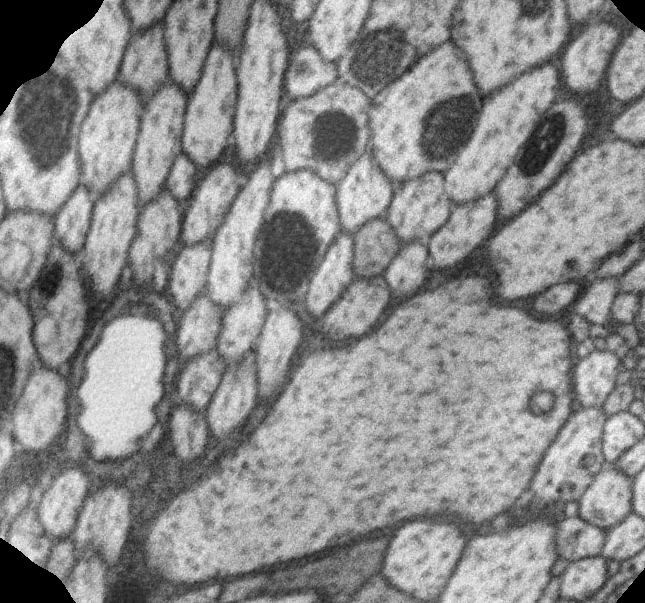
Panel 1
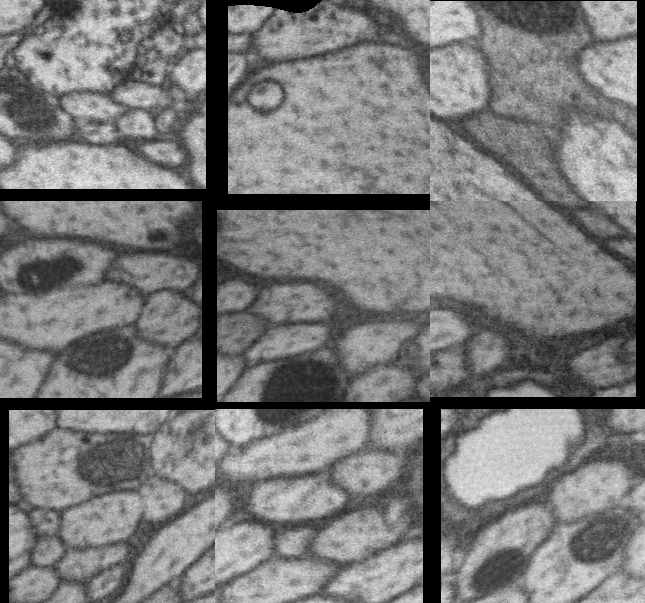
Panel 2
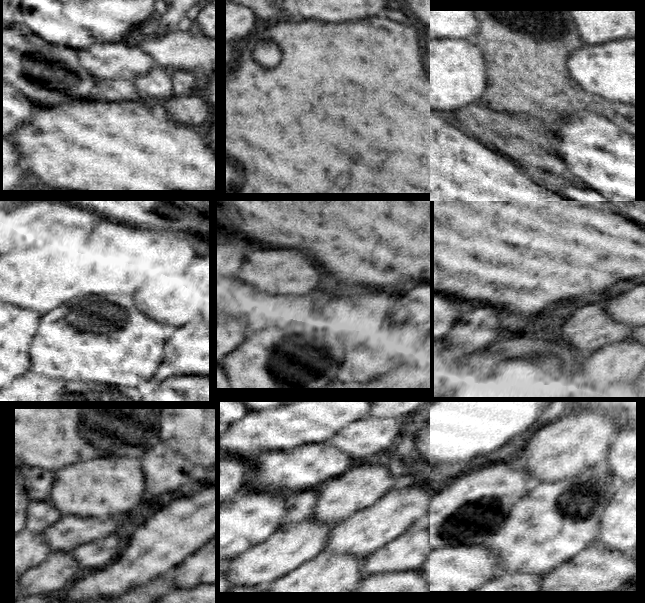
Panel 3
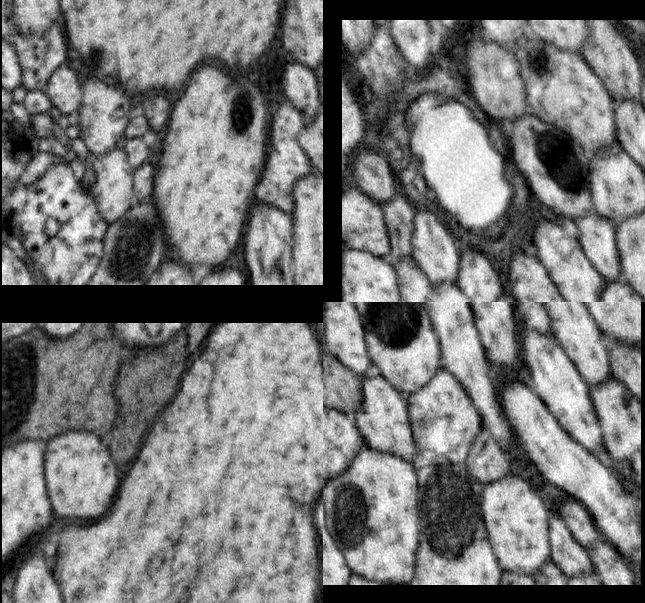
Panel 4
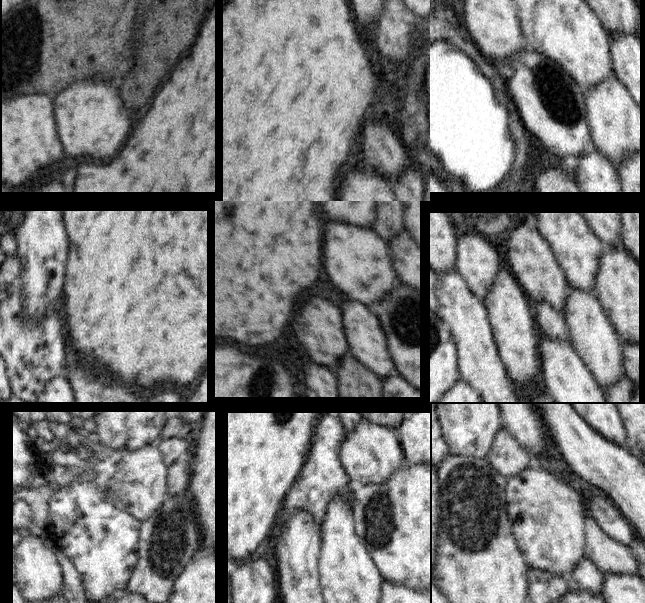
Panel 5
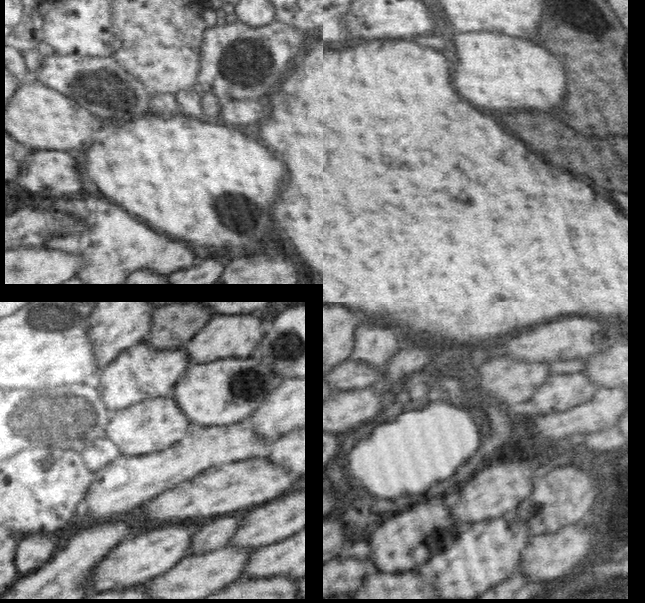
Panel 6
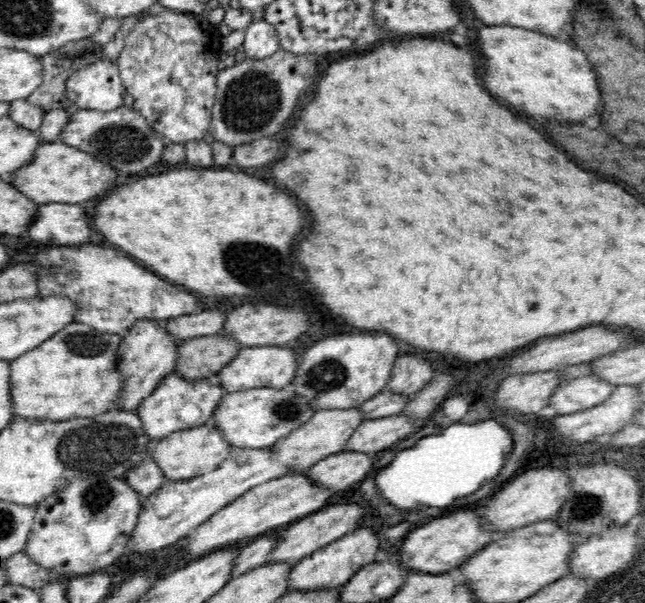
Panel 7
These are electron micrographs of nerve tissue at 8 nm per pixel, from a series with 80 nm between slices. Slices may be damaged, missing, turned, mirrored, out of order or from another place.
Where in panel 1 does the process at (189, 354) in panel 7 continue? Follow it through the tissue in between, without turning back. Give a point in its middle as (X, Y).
(376, 243)

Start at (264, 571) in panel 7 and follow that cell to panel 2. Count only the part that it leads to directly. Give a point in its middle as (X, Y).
(278, 582)

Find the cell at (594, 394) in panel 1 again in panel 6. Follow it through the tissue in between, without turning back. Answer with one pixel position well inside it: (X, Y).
(256, 8)

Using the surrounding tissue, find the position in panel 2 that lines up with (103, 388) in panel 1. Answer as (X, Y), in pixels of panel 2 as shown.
(542, 450)

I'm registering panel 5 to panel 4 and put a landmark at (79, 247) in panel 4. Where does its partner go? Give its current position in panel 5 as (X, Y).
(112, 550)

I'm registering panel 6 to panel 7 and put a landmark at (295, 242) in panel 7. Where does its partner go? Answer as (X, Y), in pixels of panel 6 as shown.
(283, 201)

